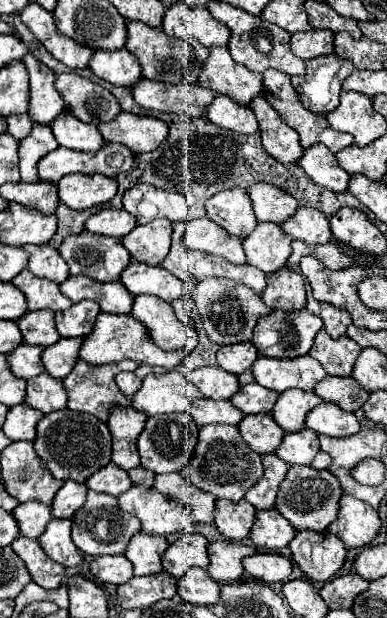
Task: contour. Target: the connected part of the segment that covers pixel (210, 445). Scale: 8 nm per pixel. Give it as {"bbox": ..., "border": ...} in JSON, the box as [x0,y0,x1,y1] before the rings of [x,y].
{"bbox":[182,425,262,503],"border":[[[206,425],[200,429],[196,451],[184,465],[182,475],[198,489],[210,491],[214,497],[236,503],[262,477],[262,461],[260,455],[254,453],[240,437],[236,425]]]}

